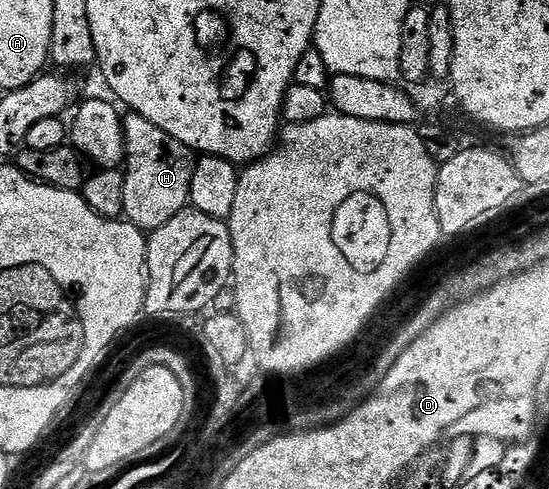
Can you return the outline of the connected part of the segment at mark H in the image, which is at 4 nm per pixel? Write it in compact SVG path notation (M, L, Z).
M123 116L123 154L125 157L125 206L123 216L150 234L165 226L169 218L188 207L191 199L192 153L177 138L165 134L149 118Z

